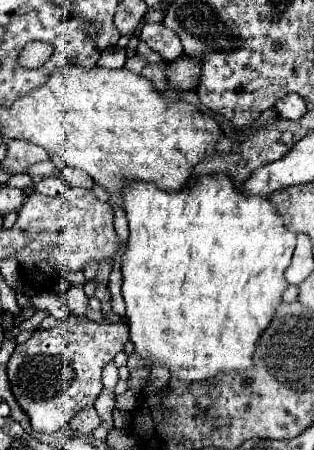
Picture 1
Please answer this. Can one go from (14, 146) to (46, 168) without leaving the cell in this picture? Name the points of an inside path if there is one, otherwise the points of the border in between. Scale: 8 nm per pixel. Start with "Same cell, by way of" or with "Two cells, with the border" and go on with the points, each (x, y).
Two cells, with the border (25, 173), (25, 171), (31, 165), (40, 162), (45, 162), (49, 159)

